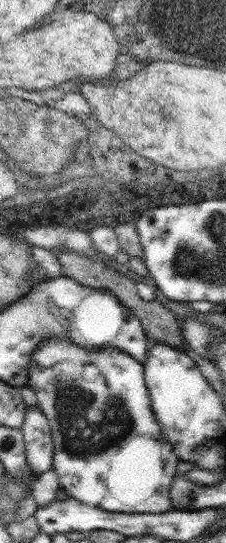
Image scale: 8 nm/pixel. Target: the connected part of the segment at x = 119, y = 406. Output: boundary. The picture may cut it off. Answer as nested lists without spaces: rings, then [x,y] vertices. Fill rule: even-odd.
[[[46,340],[32,354],[28,388],[34,390],[40,412],[48,420],[54,442],[52,468],[58,472],[60,488],[66,490],[68,498],[112,514],[166,514],[180,510],[170,498],[178,458],[172,454],[152,416],[142,376],[144,366],[122,352],[86,352],[68,340]]]

